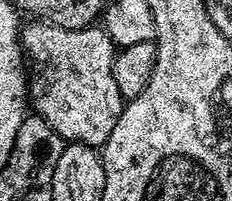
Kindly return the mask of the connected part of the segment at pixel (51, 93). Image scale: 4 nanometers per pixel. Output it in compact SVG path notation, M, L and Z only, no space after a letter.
M32 20L22 30L22 45L30 63L30 102L35 113L45 118L52 130L68 142L82 142L93 148L103 147L114 124L122 116L126 98L121 91L114 74L114 62L118 55L118 46L104 28L93 24L81 30L67 30L49 20Z

